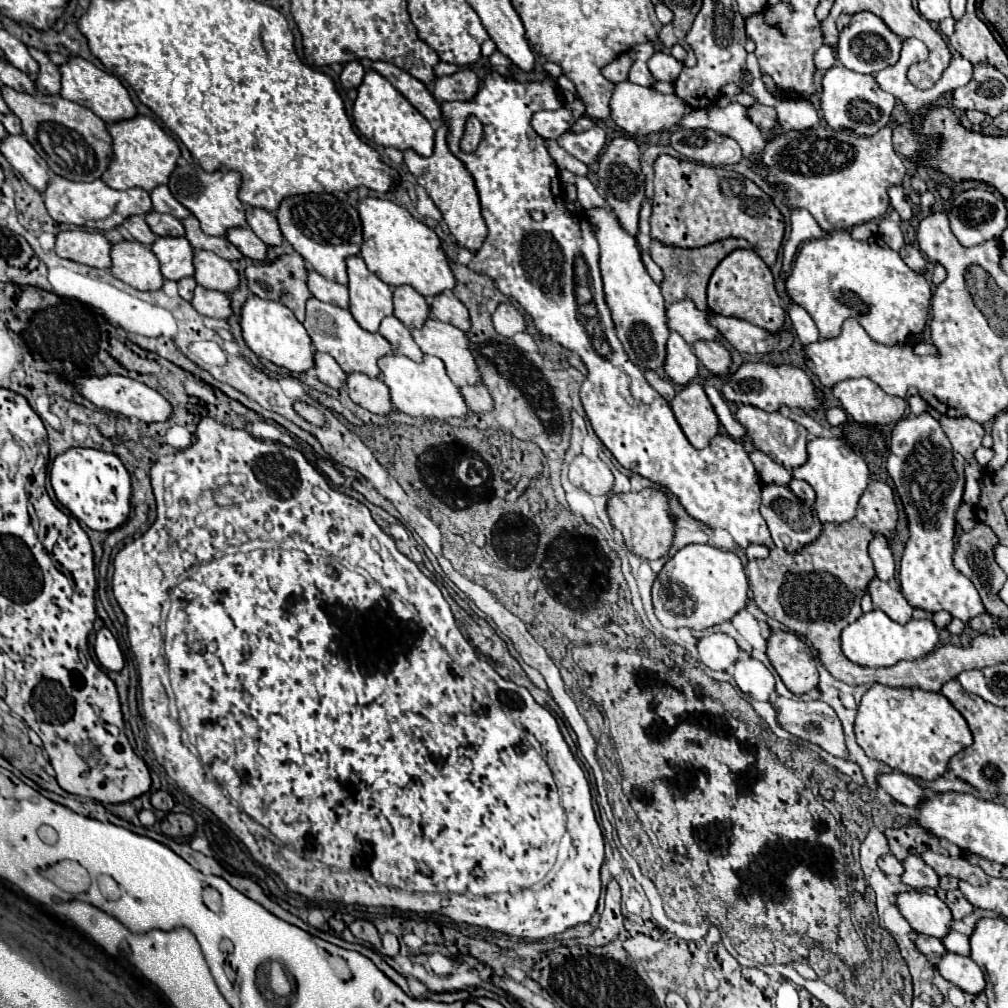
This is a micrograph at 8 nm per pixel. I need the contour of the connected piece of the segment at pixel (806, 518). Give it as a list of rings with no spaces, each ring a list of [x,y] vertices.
[[[764,485],[760,513],[762,513],[764,521],[768,523],[774,545],[788,551],[788,553],[798,553],[820,537],[820,531],[822,531],[820,519],[816,517],[816,513],[812,513],[812,507],[806,505],[804,501],[800,501],[788,487]]]

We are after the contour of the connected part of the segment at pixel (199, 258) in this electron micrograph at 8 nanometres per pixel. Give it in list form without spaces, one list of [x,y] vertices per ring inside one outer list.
[[[212,251],[194,253],[194,279],[198,285],[222,293],[230,293],[238,287],[240,277],[230,261],[214,255]]]

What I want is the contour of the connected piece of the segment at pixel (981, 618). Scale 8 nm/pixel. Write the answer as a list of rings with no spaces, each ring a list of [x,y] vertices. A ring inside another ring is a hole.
[[[978,615],[970,621],[970,627],[974,631],[980,631],[980,633],[988,633],[994,629],[994,619],[990,615]]]

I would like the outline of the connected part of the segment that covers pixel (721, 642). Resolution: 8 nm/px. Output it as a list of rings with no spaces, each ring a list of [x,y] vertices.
[[[714,633],[698,639],[700,661],[714,671],[728,671],[734,665],[734,659],[740,657],[740,647],[730,635]]]

